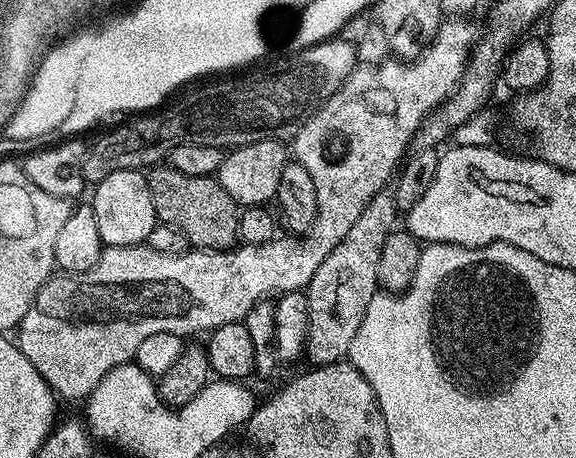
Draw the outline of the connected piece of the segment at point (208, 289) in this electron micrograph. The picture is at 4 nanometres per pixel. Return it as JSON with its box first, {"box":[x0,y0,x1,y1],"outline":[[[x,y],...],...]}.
{"box":[18,18,478,402],"outline":[[[468,18],[445,19],[443,23],[441,23],[440,28],[436,31],[434,39],[432,39],[428,46],[422,49],[415,58],[389,58],[383,60],[380,64],[356,67],[356,69],[348,75],[343,86],[328,100],[324,101],[324,103],[304,121],[304,125],[296,130],[296,135],[294,137],[294,145],[296,144],[296,152],[294,148],[294,160],[295,163],[303,166],[306,170],[306,174],[310,174],[310,178],[314,182],[314,194],[316,195],[316,221],[306,234],[301,235],[299,239],[297,239],[300,241],[297,242],[296,248],[280,248],[280,240],[276,238],[272,239],[267,244],[245,243],[243,246],[225,248],[222,252],[189,250],[177,256],[158,254],[153,248],[149,248],[147,243],[126,246],[125,248],[105,247],[104,252],[98,258],[98,262],[94,266],[90,266],[90,270],[53,275],[38,290],[38,294],[34,298],[30,310],[26,310],[26,318],[22,318],[18,329],[18,335],[20,335],[18,347],[20,352],[26,354],[26,358],[30,360],[30,366],[34,366],[34,370],[38,370],[40,377],[48,383],[49,387],[52,388],[52,391],[56,393],[61,401],[80,400],[80,402],[84,402],[87,401],[88,395],[100,385],[100,379],[106,374],[110,374],[110,370],[135,361],[138,346],[142,346],[144,339],[150,338],[151,335],[174,334],[181,338],[189,338],[188,336],[194,335],[195,332],[207,334],[214,331],[218,326],[241,323],[244,315],[246,315],[259,300],[267,300],[275,297],[277,294],[298,292],[307,289],[310,278],[314,278],[314,270],[318,270],[318,266],[322,266],[326,254],[330,254],[330,250],[334,250],[334,246],[344,244],[345,241],[351,237],[354,222],[358,222],[358,218],[362,214],[362,210],[366,210],[370,198],[374,198],[374,194],[378,194],[383,188],[389,187],[390,181],[397,175],[402,161],[409,155],[410,145],[412,139],[416,136],[417,130],[422,127],[424,121],[428,119],[431,113],[447,104],[448,101],[451,100],[453,92],[460,87],[460,79],[464,77],[464,69],[468,67],[468,58],[471,56],[473,47],[478,39],[478,28],[476,32],[475,26],[472,25],[470,21],[471,19]]]}

